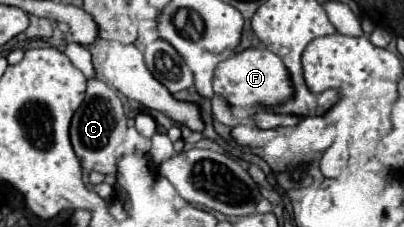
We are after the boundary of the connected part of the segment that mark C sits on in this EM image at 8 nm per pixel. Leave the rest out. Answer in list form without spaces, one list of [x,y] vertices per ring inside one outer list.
[[[99,79],[87,81],[87,95],[83,105],[75,111],[71,119],[71,145],[81,161],[81,167],[85,171],[99,171],[99,173],[113,173],[117,171],[117,159],[115,159],[115,147],[123,141],[127,131],[127,117],[123,111],[123,103],[117,97],[115,89],[111,89],[107,83]]]

